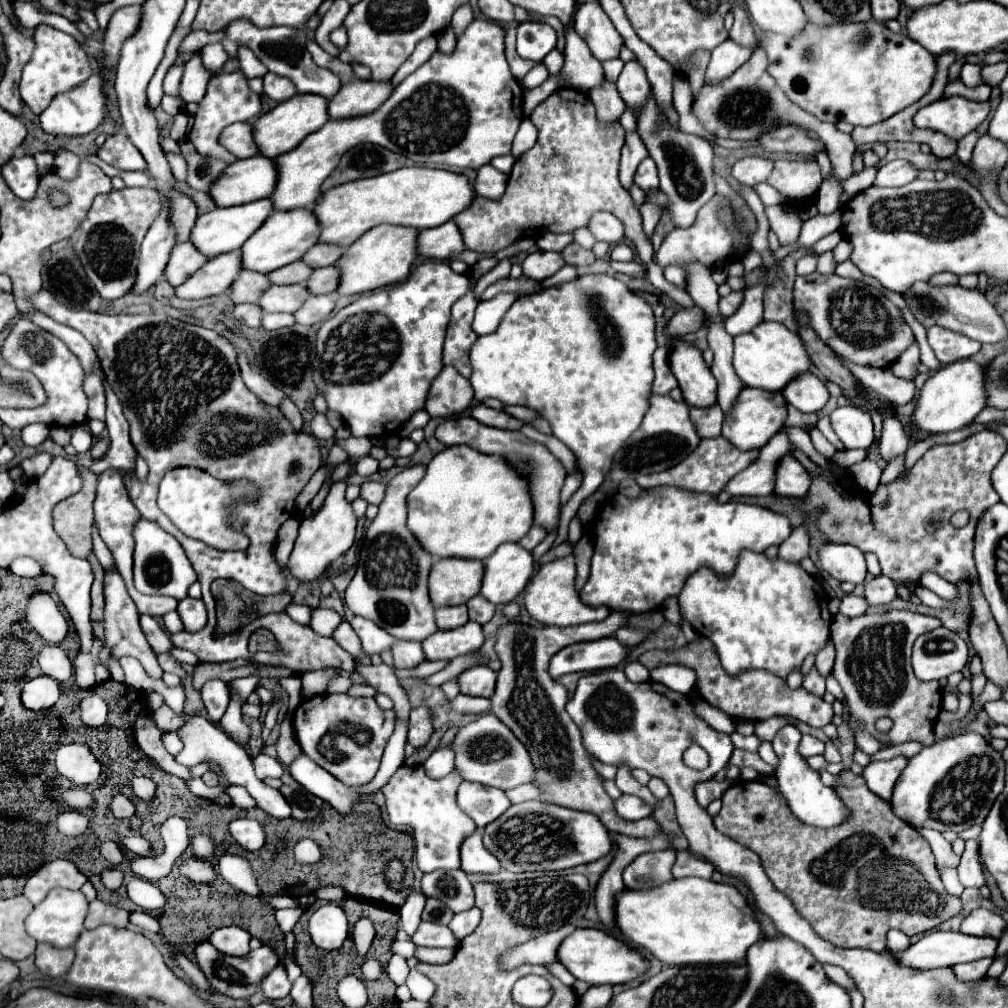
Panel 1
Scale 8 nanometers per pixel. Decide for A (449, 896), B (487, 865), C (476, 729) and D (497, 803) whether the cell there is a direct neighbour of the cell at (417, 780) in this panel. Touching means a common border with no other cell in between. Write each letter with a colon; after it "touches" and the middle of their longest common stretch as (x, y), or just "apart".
A: touches (442, 869)
B: touches (460, 846)
C: touches (459, 773)
D: touches (462, 809)

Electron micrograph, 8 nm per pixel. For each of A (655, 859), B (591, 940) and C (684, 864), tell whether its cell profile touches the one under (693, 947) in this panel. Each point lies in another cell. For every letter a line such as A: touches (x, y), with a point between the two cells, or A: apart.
A: touches (650, 888)
B: touches (628, 942)
C: touches (693, 876)

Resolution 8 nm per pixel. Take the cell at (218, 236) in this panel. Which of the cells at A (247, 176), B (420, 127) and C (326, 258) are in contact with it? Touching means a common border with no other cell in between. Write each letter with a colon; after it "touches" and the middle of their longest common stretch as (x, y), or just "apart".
A: touches (242, 203)
B: touches (271, 203)
C: apart

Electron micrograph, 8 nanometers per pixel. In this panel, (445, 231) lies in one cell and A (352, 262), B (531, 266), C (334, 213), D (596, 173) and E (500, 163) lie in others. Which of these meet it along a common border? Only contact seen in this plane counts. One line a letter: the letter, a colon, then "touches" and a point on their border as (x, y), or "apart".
A: touches (415, 243)
B: apart
C: touches (435, 225)
D: touches (460, 233)
E: apart

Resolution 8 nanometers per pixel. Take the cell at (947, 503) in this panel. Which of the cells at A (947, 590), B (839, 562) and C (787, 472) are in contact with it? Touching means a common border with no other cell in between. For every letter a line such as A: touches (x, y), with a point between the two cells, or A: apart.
A: touches (939, 576)
B: touches (846, 543)
C: touches (808, 487)

